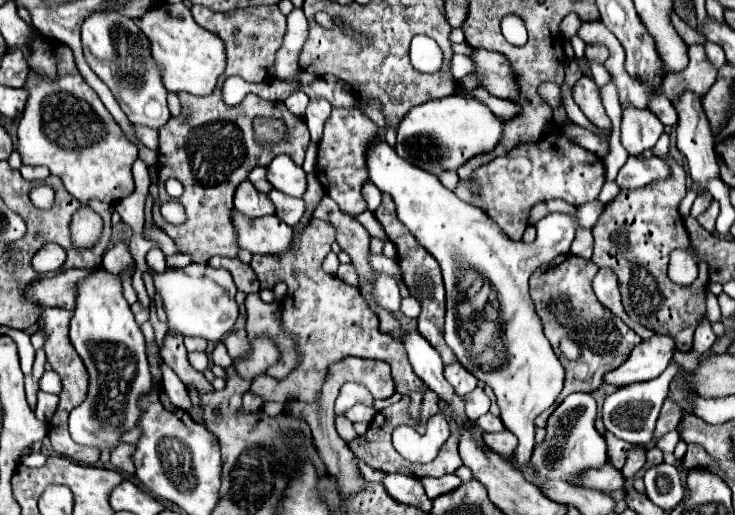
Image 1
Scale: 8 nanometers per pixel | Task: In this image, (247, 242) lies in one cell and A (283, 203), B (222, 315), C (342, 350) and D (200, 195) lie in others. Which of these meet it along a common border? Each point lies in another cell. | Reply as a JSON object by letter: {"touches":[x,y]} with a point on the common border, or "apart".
{"A":{"touches":[282,220]},"B":"apart","C":{"touches":[275,253]},"D":{"touches":[234,228]}}

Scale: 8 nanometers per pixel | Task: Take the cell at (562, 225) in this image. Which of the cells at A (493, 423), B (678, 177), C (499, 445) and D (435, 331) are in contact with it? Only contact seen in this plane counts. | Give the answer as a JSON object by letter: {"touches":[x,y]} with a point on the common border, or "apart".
{"A":{"touches":[503,422]},"B":{"touches":[599,217]},"C":{"touches":[515,436]},"D":{"touches":[438,265]}}

